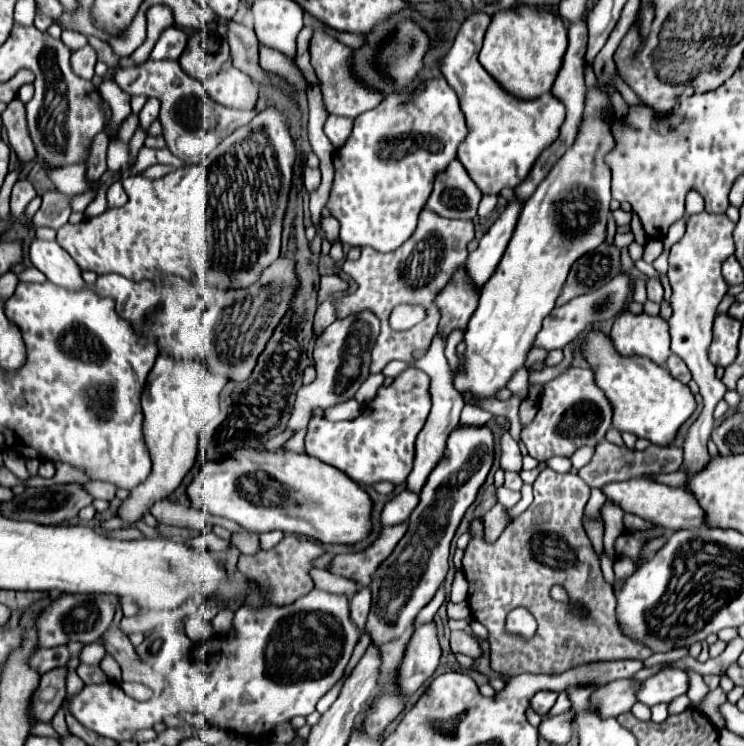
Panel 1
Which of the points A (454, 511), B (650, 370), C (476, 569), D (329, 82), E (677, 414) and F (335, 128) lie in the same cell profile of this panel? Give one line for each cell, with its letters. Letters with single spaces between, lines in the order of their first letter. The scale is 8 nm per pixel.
A
B E
C
D
F

